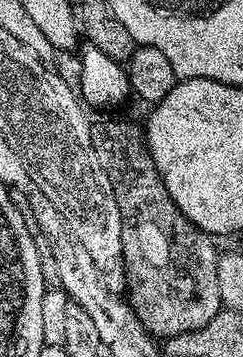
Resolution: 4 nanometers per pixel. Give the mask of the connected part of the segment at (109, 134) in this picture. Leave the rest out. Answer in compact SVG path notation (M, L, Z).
M95 120L91 124L90 134L96 159L100 159L100 167L104 167L104 175L108 175L112 183L116 207L120 207L120 235L126 264L128 300L134 308L134 314L155 339L184 335L204 327L224 307L218 274L220 249L214 246L215 238L189 221L180 207L176 207L172 195L168 195L168 187L164 187L164 179L160 179L160 171L156 171L156 163L152 163L141 124Z

